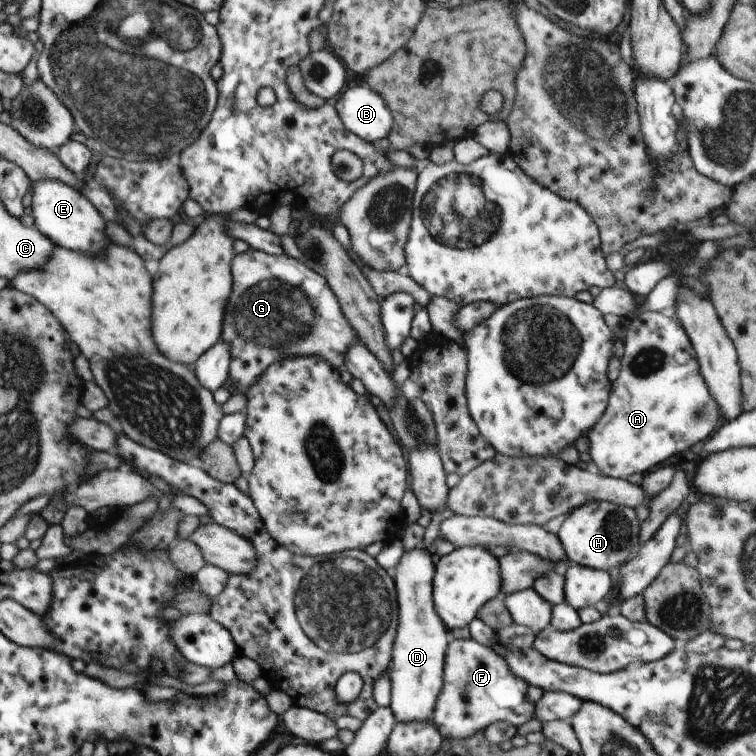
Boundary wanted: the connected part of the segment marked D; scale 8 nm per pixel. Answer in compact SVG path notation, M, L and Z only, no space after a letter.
M422 548L408 550L408 552L404 551L400 562L398 562L398 566L396 566L394 580L397 590L399 620L391 654L391 666L388 671L390 672L390 680L392 682L391 703L389 707L392 709L397 722L424 722L424 720L430 720L433 716L436 700L444 684L444 660L452 636L446 628L446 624L438 616L436 606L434 606L434 573L435 564L434 560L432 560L432 551Z

